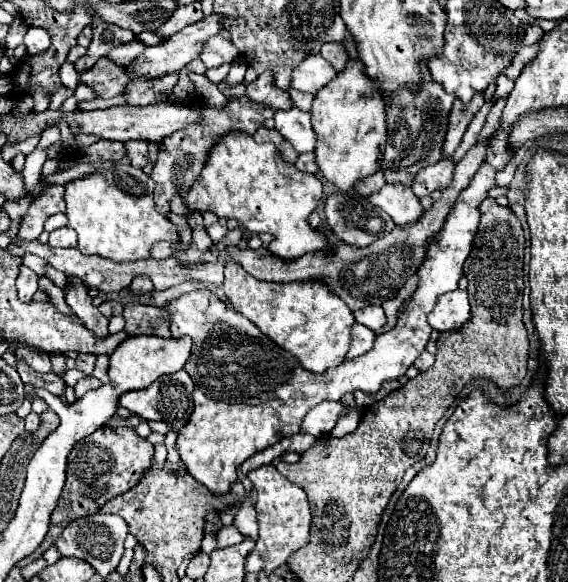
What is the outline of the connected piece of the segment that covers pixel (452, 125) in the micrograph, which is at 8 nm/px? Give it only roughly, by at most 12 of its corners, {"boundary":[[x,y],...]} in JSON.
{"boundary":[[475,95],[469,105],[455,99],[449,113],[443,157],[451,157],[467,125],[485,103]]}

